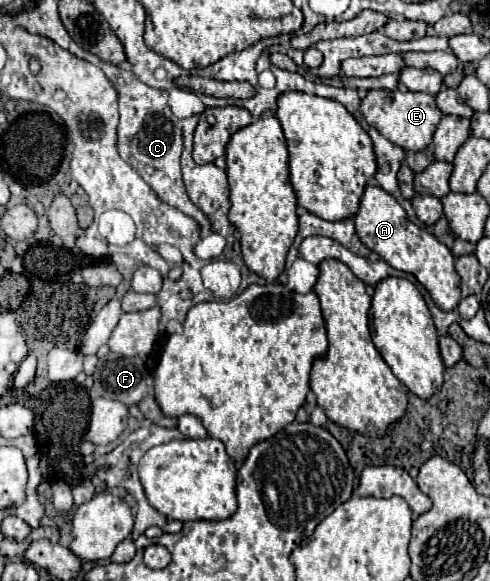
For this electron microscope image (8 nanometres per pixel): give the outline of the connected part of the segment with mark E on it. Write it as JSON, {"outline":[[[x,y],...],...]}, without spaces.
{"outline":[[[370,90],[368,96],[362,100],[360,112],[364,120],[376,128],[382,136],[386,136],[390,142],[398,144],[406,152],[420,152],[426,146],[430,146],[434,138],[434,130],[438,128],[438,122],[442,120],[442,112],[436,106],[434,96],[422,94],[422,92],[408,92],[408,90]]]}

